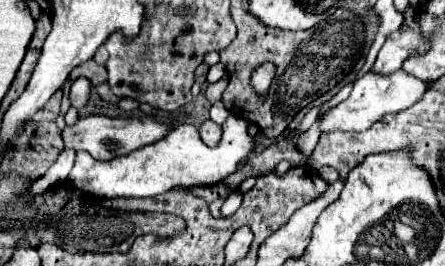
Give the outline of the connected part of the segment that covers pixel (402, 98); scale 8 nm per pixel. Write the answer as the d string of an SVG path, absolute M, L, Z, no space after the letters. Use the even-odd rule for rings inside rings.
M401 68L387 76L369 70L353 84L351 96L345 102L341 102L339 106L335 106L333 110L329 110L321 120L317 120L317 124L321 130L363 132L363 130L369 130L371 124L375 124L383 114L401 112L401 110L407 110L409 106L413 106L413 102L423 98L425 90L427 90L425 82L421 82L419 78L415 78L411 74L405 74L405 70L401 70Z

